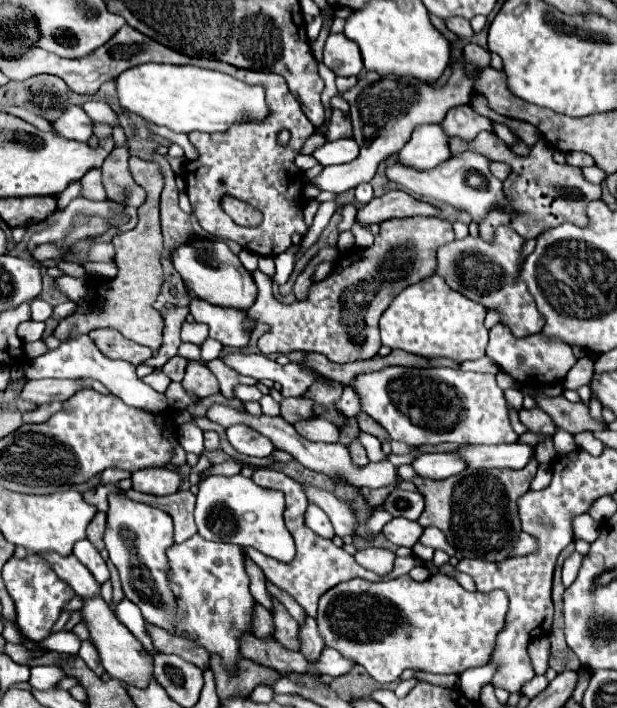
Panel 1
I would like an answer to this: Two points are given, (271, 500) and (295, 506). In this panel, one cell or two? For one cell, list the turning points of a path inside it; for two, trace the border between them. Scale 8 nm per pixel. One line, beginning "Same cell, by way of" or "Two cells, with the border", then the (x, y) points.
Two cells, with the border (290, 561), (294, 560), (296, 550), (292, 535), (290, 535), (284, 521), (284, 494), (281, 491), (264, 489), (256, 485), (252, 478)

